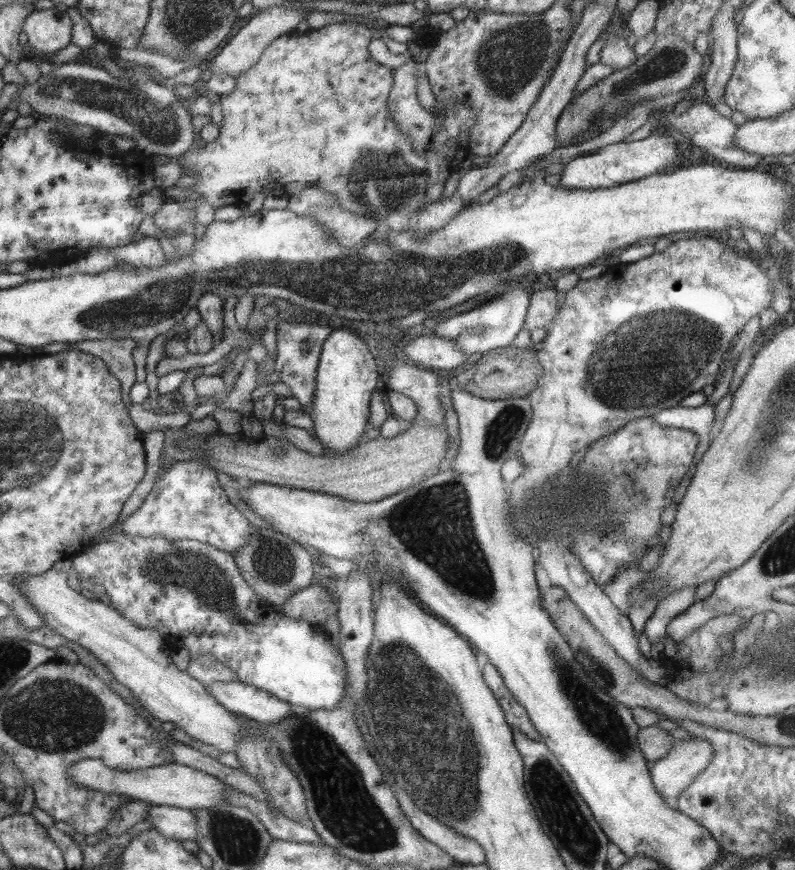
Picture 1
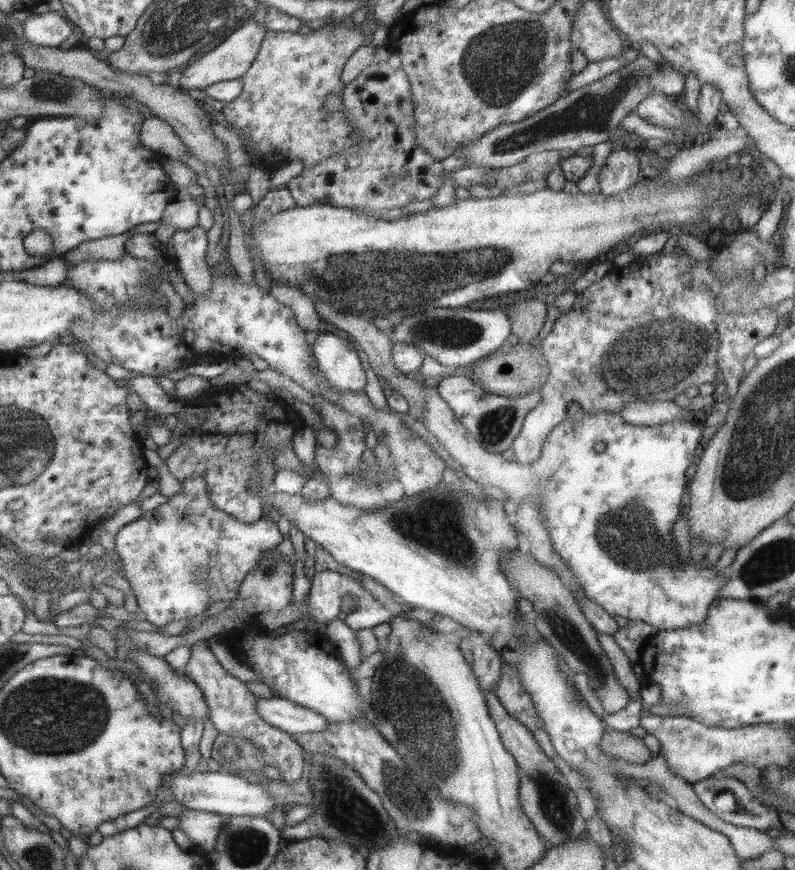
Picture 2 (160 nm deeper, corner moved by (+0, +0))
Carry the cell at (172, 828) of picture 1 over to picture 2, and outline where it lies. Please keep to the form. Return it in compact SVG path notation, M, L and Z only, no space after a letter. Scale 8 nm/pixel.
M185 809L176 816L180 820L180 830L199 847L202 853L209 853L216 845L220 828L226 823L225 815L212 812Z

